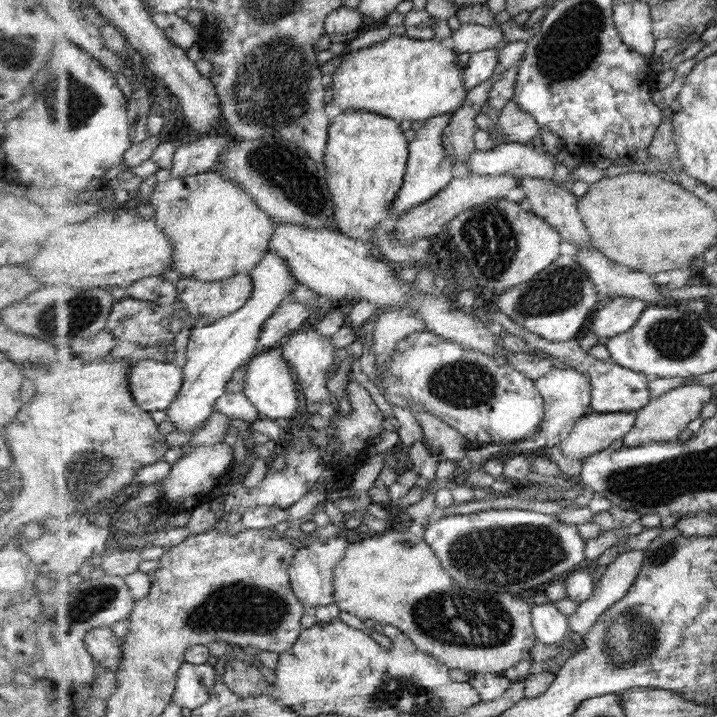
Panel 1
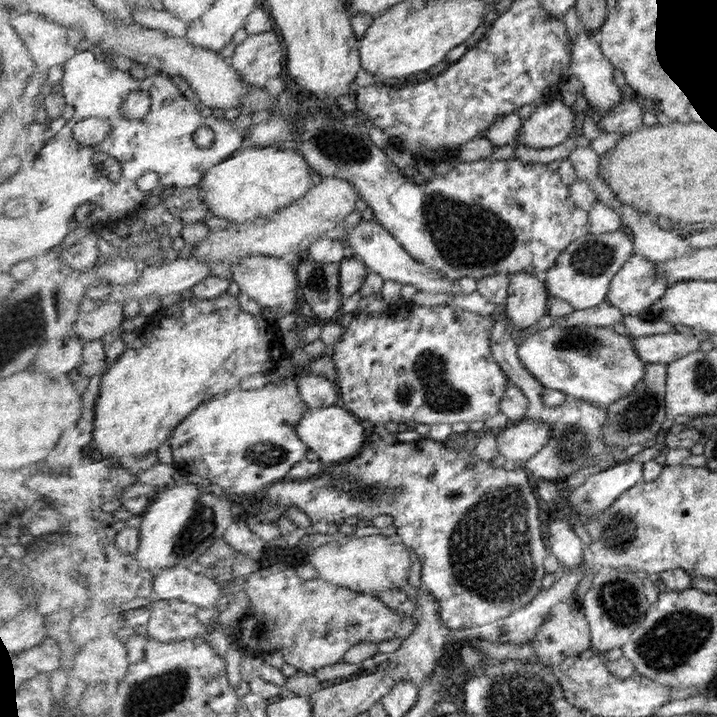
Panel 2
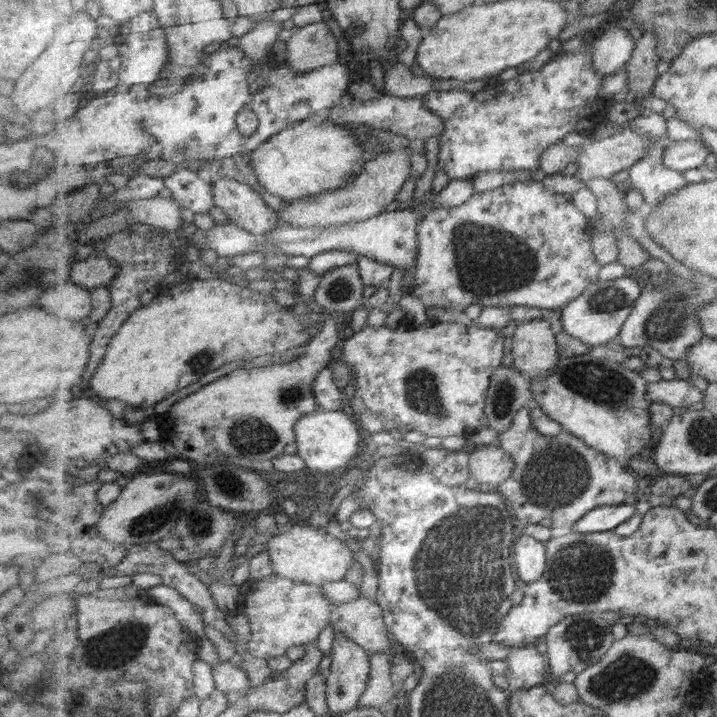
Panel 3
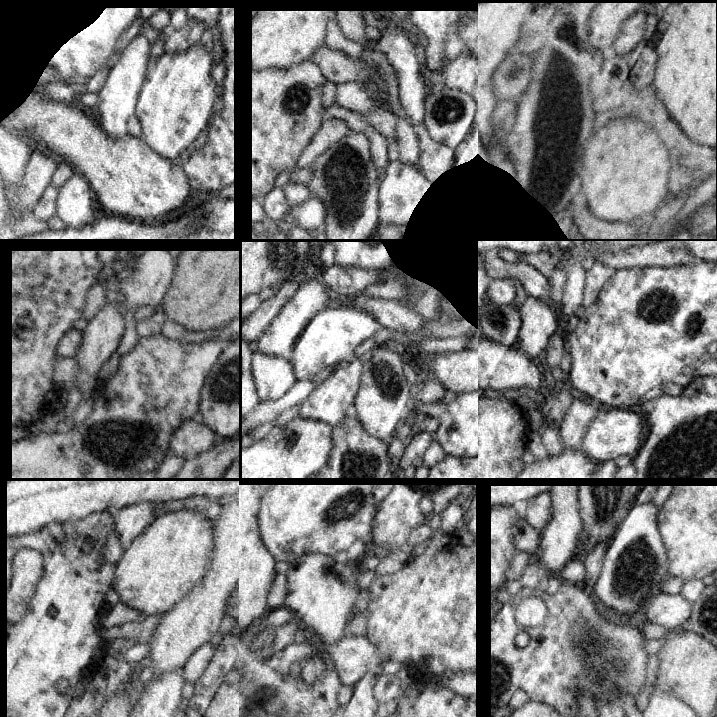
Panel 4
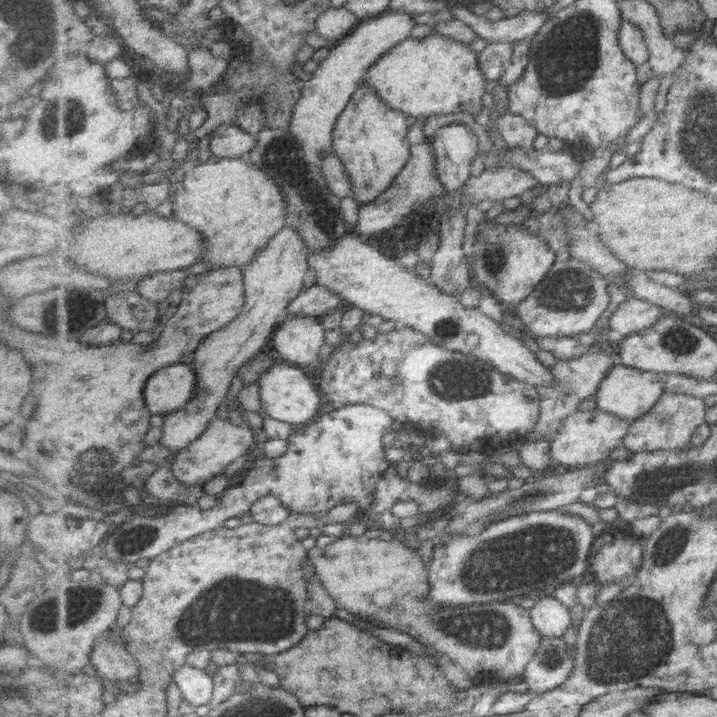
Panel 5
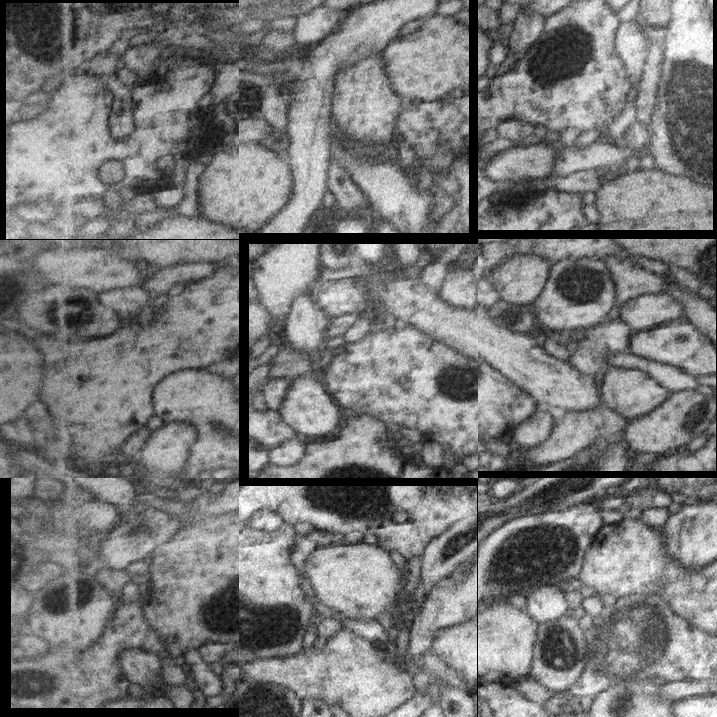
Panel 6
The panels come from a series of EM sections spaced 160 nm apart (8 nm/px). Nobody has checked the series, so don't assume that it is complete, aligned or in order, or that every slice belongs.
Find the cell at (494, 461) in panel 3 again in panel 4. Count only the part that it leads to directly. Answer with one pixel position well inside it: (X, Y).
(561, 544)

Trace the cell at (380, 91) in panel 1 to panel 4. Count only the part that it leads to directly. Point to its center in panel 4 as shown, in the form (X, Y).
(175, 101)

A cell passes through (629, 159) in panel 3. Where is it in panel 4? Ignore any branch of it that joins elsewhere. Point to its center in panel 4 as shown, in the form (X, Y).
(101, 336)

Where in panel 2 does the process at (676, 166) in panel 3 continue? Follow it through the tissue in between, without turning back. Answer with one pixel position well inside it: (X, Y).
(627, 117)

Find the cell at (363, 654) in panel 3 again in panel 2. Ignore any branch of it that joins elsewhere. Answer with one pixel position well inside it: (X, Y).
(402, 699)

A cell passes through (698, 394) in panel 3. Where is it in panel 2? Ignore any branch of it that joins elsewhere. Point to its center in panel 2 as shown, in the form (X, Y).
(656, 349)

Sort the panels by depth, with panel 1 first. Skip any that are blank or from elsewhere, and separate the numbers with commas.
1, 5, 6, 4, 2, 3

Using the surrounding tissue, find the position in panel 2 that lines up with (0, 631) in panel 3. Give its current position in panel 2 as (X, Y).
(49, 686)

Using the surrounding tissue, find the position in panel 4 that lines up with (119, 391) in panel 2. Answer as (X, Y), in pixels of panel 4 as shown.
(680, 68)

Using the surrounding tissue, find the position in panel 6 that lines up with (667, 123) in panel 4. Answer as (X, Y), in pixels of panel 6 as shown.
(66, 376)

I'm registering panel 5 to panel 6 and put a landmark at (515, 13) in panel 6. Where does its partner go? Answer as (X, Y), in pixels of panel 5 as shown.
(520, 22)

